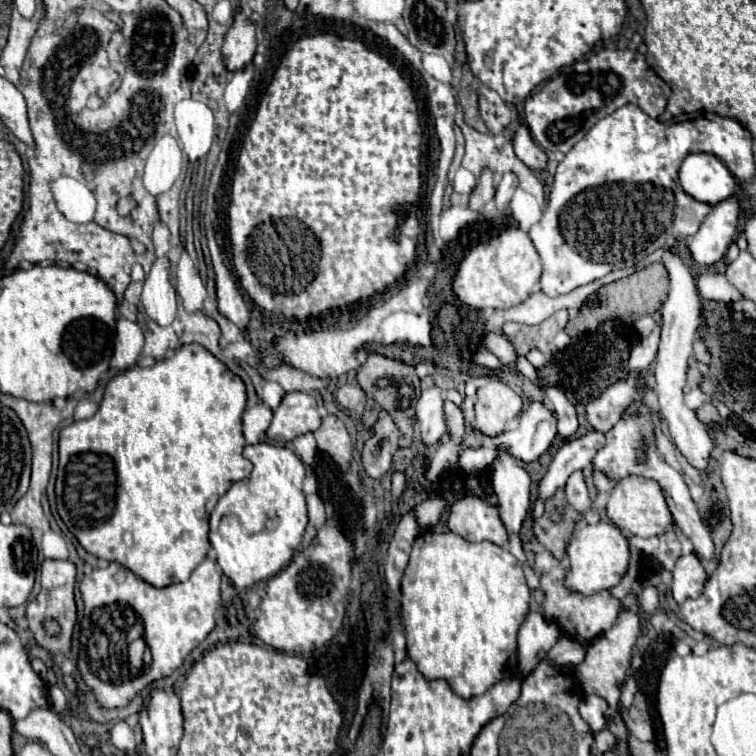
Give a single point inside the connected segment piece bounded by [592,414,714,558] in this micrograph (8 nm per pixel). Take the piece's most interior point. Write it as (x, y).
(628, 450)

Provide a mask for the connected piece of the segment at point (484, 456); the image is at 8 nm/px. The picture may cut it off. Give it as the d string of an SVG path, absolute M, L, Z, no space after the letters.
M482 446L482 448L468 448L460 454L458 462L456 462L456 468L460 468L462 472L466 474L472 474L472 472L480 472L484 468L488 468L494 458L496 458L496 448L488 448L488 446Z

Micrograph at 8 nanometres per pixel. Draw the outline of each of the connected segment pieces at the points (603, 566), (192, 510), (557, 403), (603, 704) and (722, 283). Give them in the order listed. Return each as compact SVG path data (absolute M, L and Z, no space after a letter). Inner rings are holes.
M596 522L576 528L572 532L566 556L570 562L570 576L566 576L566 586L574 592L582 592L588 596L600 590L610 590L622 580L622 576L628 570L630 544L618 526L610 522Z
M200 344L182 346L180 350L174 352L174 356L170 356L166 360L158 360L150 368L132 366L132 368L124 370L122 374L114 376L106 386L98 412L88 420L72 422L70 426L60 430L60 440L58 440L60 466L58 466L58 476L56 476L56 510L58 510L60 518L64 520L66 528L78 538L78 542L82 544L82 548L86 552L90 552L96 558L104 558L108 562L118 562L118 564L126 566L138 578L142 578L144 582L148 582L156 588L164 588L164 586L188 580L192 570L206 558L206 554L210 550L208 518L210 518L210 512L214 510L218 498L234 482L248 478L252 472L252 464L242 456L242 448L246 444L244 434L242 434L244 408L246 408L244 382Z
M544 386L542 392L550 398L556 414L558 414L558 436L568 440L578 430L578 418L574 404L564 396L564 392L558 386Z
M584 696L584 700L580 702L580 714L594 732L602 730L602 722L606 720L604 716L606 710L608 710L608 702L600 696Z
M700 274L696 280L696 288L704 300L716 300L726 304L740 300L740 292L726 280L724 274Z

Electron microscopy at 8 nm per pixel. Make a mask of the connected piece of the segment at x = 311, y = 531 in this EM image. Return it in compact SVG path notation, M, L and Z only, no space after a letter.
M318 494L306 496L306 504L308 504L308 518L310 518L310 522L308 522L304 540L310 542L310 540L316 536L318 528L324 526L324 522L326 522L326 512L324 512L324 502L320 500Z

